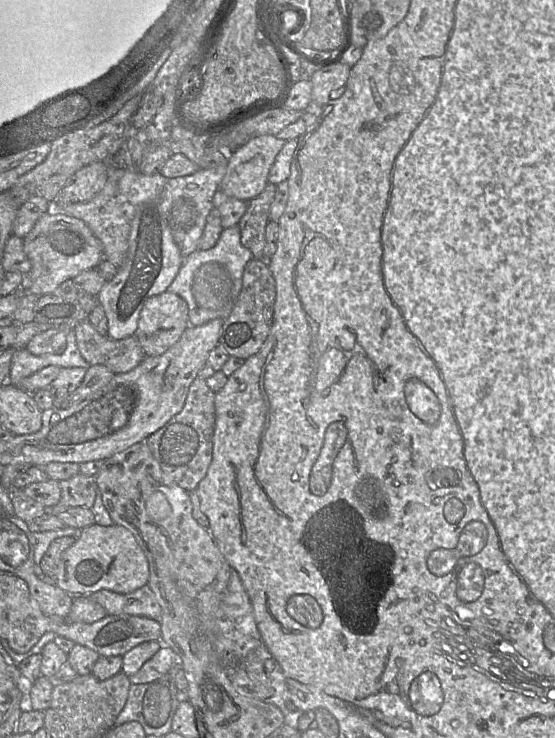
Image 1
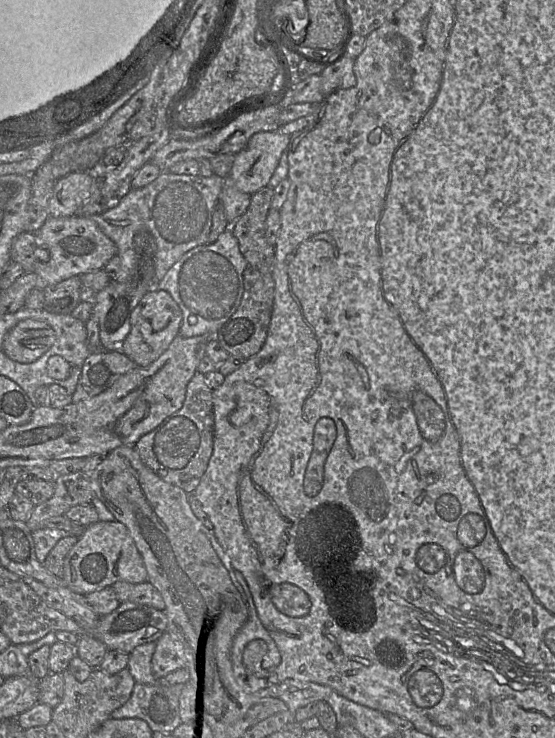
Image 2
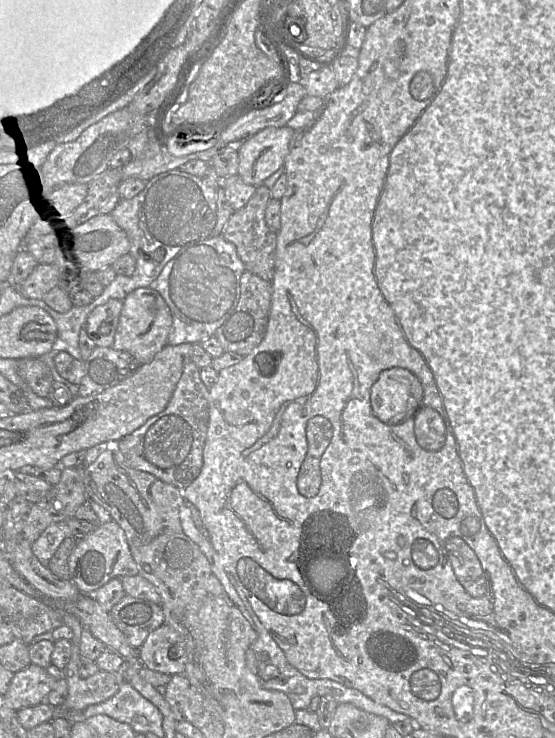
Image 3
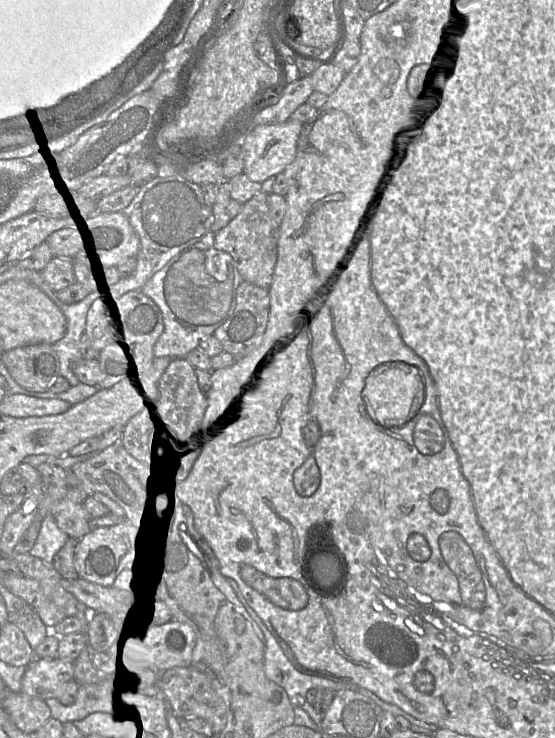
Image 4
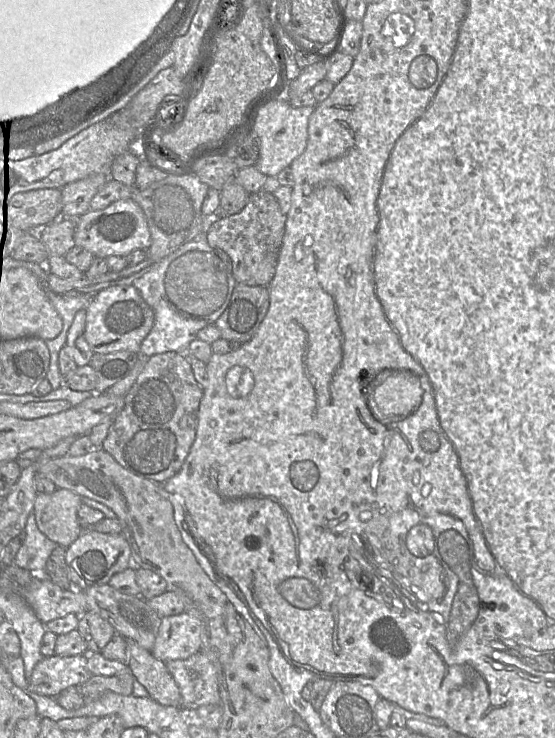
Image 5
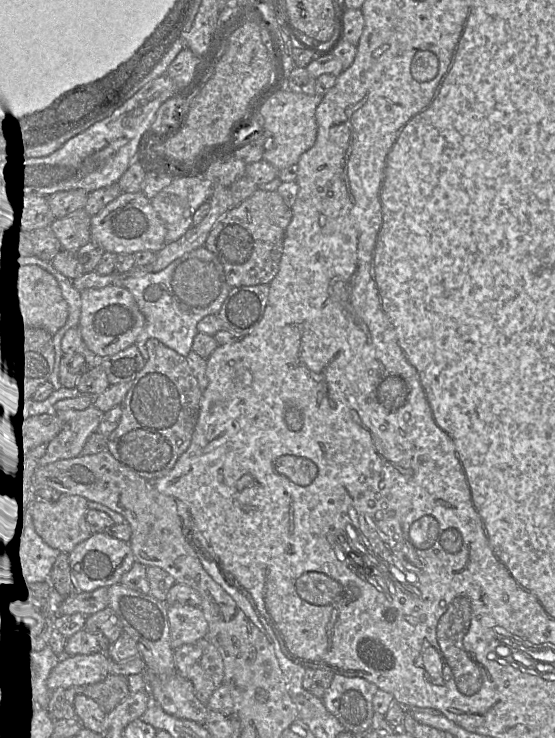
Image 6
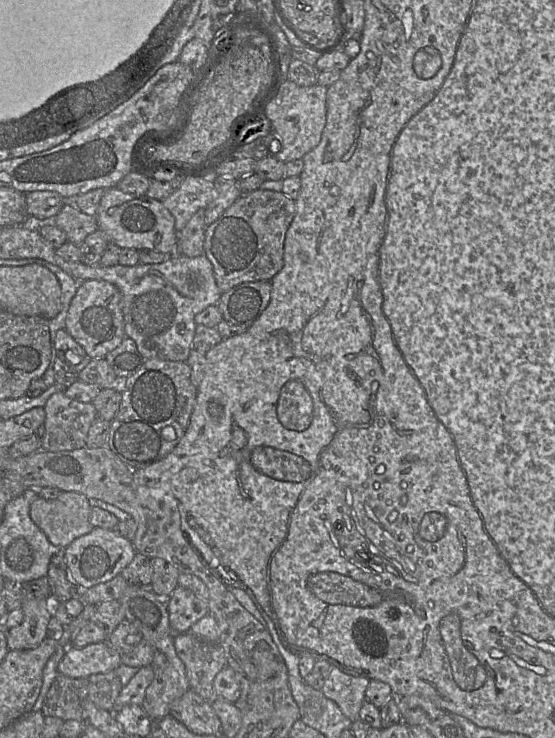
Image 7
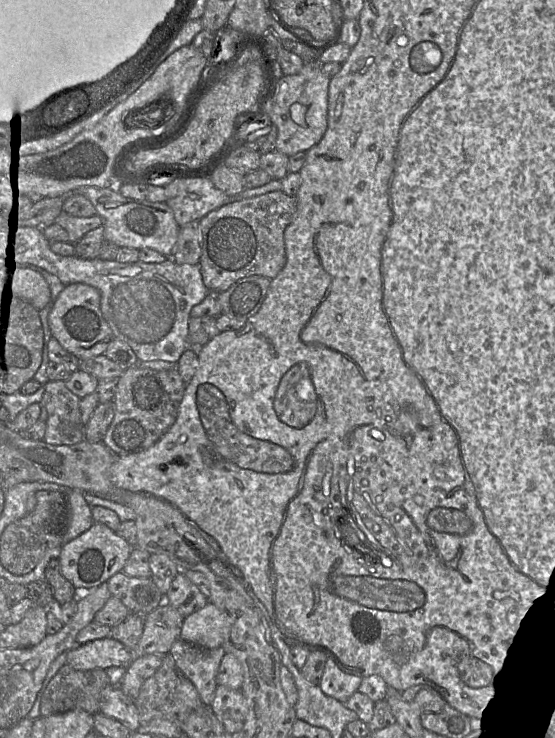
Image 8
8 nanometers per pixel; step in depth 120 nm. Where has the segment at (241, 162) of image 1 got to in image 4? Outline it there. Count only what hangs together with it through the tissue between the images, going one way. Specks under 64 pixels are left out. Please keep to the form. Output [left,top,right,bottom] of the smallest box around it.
[241,119,303,183]

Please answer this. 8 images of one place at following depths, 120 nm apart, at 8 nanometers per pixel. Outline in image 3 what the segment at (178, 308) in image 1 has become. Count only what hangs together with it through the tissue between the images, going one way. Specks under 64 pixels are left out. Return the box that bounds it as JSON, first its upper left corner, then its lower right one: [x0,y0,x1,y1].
[112,287,173,365]

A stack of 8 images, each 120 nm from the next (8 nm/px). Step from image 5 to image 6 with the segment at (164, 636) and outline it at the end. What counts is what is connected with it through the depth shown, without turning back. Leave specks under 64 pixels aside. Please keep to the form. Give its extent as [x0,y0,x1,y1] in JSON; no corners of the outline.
[167,604,208,650]

